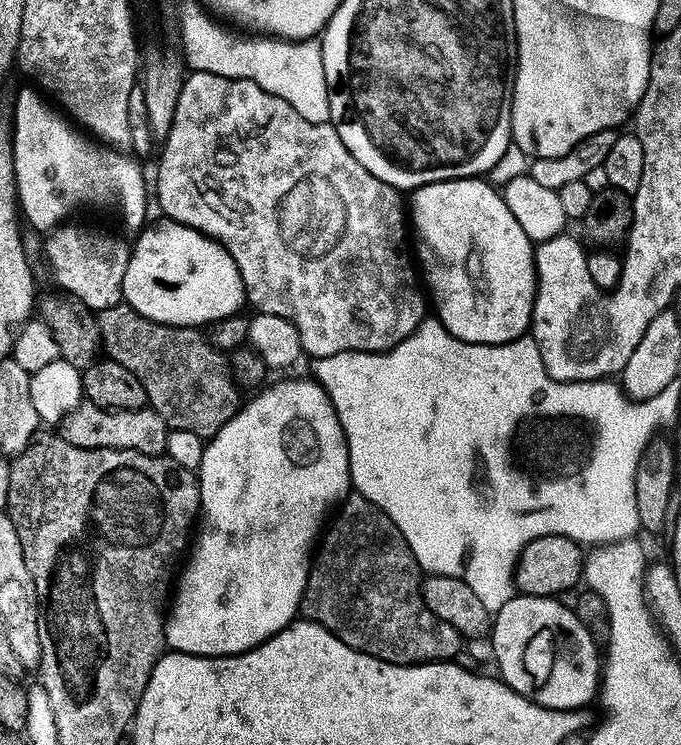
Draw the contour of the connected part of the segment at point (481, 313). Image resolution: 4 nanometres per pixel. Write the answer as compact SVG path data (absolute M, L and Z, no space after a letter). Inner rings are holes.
M469 178L466 180L443 180L427 184L415 189L410 196L410 228L414 233L414 256L418 261L419 271L422 273L423 283L426 285L430 304L436 307L435 319L454 338L467 344L509 344L512 340L521 339L531 329L532 311L536 301L536 253L534 242L518 226L518 218L510 214L510 206L506 206L503 195L484 178Z

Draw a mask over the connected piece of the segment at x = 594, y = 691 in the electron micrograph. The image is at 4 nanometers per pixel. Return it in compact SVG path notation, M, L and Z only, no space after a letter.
M512 595L494 614L490 641L500 667L499 679L527 700L570 712L597 699L602 684L602 652L586 626L578 622L575 611L560 603L564 602L551 596Z

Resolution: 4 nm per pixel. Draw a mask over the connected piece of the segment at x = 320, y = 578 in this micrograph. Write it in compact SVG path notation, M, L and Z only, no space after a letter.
M359 494L349 495L339 512L340 517L333 522L332 529L330 524L315 549L314 559L308 569L306 590L300 599L299 615L330 630L330 634L346 642L346 646L391 664L455 661L459 657L456 655L460 652L461 634L454 630L454 626L450 626L450 622L442 622L438 614L426 606L422 569L406 538L402 538L398 526L394 526L394 522L378 506Z

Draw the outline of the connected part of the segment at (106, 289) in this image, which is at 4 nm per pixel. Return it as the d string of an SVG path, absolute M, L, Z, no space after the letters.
M65 222L47 233L42 244L57 282L65 293L83 301L92 311L108 309L123 301L126 266L129 265L131 247L118 236L103 236L88 228L79 228L73 222Z

